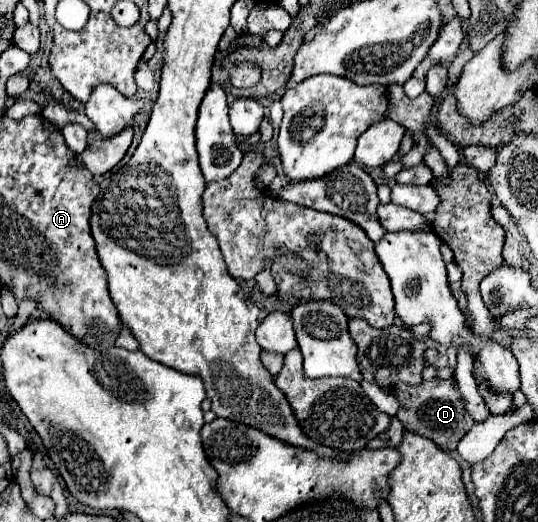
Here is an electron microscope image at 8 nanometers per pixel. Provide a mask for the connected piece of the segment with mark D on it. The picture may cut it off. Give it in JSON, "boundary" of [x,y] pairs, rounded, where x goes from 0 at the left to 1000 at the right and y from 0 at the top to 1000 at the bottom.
{"boundary":[[[844,722],[788,730],[773,741],[755,738],[755,734],[740,734],[736,741],[729,741],[729,753],[743,768],[743,784],[740,784],[736,799],[743,803],[751,822],[803,841],[825,864],[848,864],[862,830],[885,810],[877,803],[877,795],[866,787],[866,772],[855,757],[855,745],[851,745]]]}

